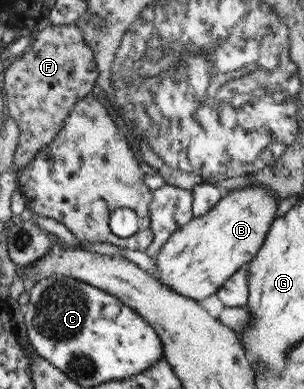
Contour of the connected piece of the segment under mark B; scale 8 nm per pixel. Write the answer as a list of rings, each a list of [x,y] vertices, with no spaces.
[[[243,187],[240,190],[224,193],[222,201],[217,203],[213,210],[203,216],[194,217],[160,248],[159,253],[155,255],[157,273],[153,277],[159,283],[171,287],[173,291],[198,302],[215,294],[237,271],[249,265],[257,253],[260,253],[259,250],[270,231],[269,225],[273,223],[275,199],[276,196],[265,187]]]

